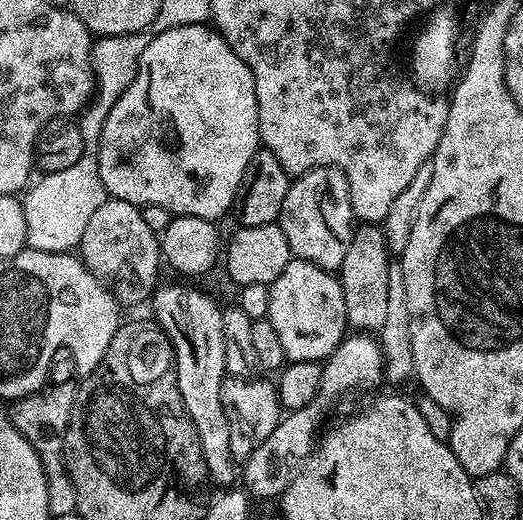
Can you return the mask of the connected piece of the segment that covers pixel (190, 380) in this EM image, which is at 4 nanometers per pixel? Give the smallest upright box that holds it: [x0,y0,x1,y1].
[150,283,238,486]

